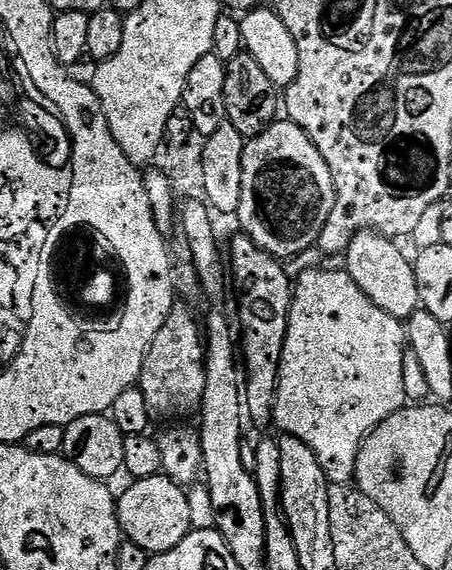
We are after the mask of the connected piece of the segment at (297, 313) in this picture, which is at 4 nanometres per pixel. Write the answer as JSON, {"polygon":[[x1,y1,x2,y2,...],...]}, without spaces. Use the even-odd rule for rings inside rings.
{"polygon":[[340,268,337,269,309,269,301,278,296,278,293,306,289,309,287,339,283,343,277,398,273,404,273,420,276,428,282,429,280,431,282,434,305,441,307,447,311,447,311,451,315,451,315,459,319,459,319,467,323,467,325,477,330,485,348,485,354,480,353,468,357,462,361,445,369,438,369,432,375,427,379,427,379,423,383,423,391,415,398,413,400,409,406,408,407,398,403,391,403,355,407,348,407,329,398,318,387,315,387,311,375,307,375,303,371,303,371,299,367,299,367,295,363,295,363,291,357,286,355,279,351,279,349,273]]}

